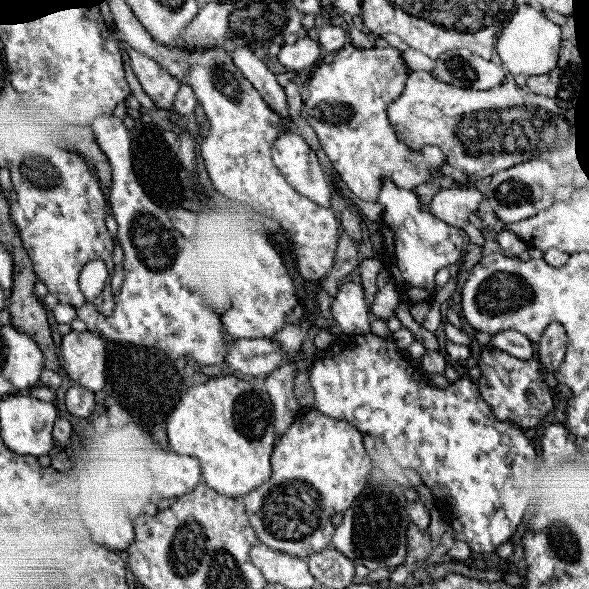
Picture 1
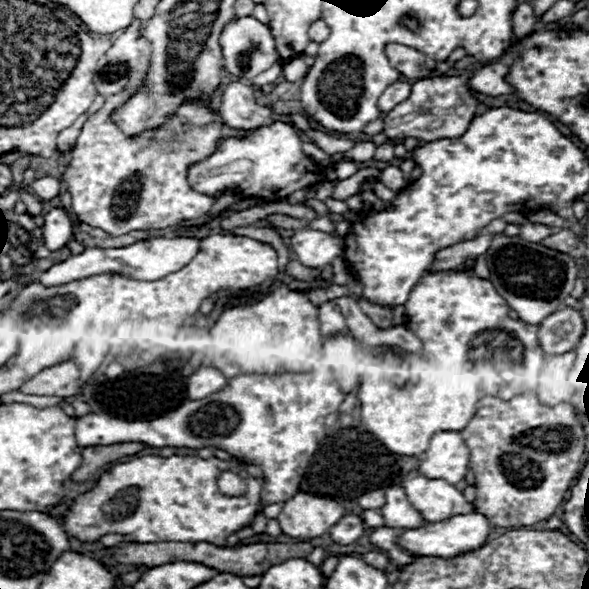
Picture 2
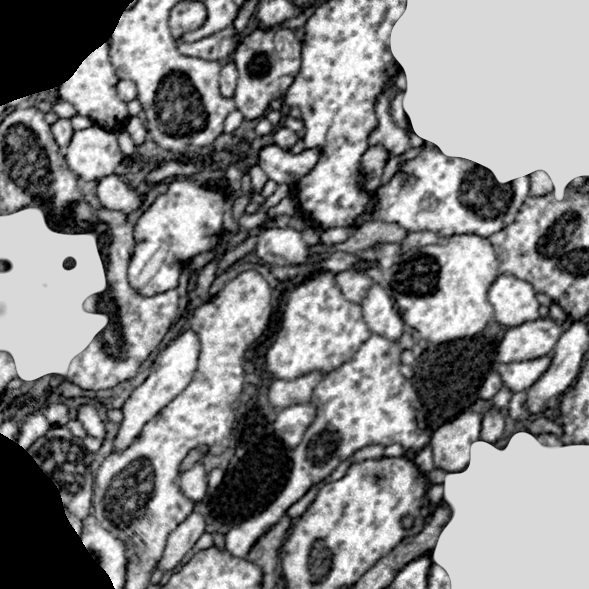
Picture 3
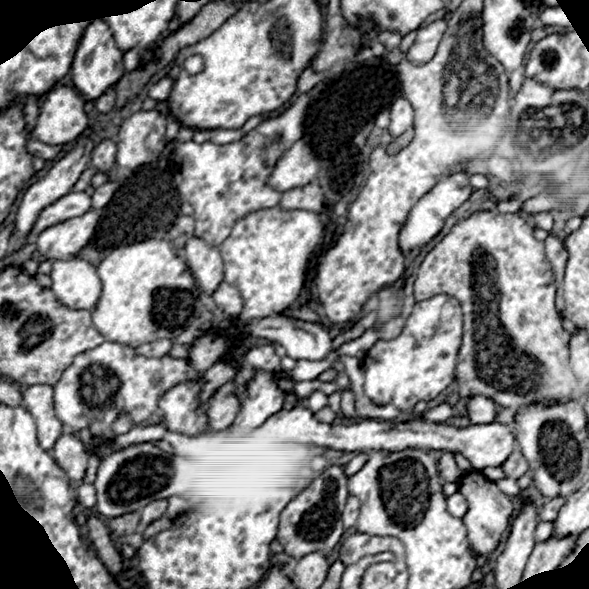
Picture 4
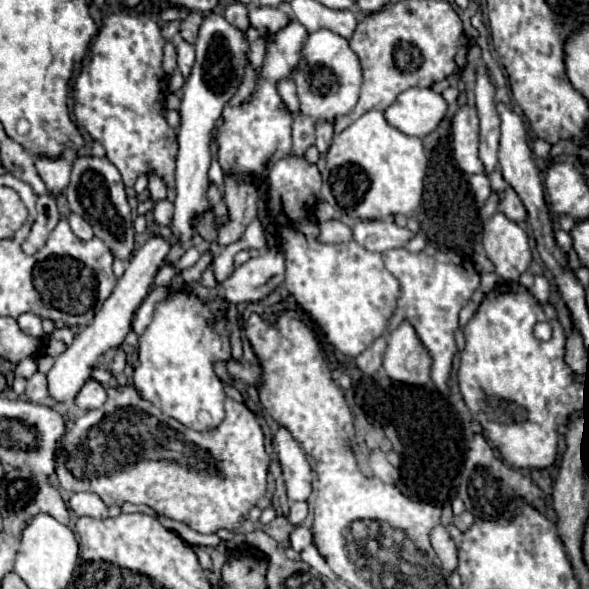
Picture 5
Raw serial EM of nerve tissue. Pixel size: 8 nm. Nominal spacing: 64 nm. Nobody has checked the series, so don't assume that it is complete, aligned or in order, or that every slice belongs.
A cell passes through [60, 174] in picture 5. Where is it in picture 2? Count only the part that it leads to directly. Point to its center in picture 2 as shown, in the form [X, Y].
[491, 80]

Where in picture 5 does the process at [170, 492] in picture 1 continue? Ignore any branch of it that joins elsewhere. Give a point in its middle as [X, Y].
[417, 113]

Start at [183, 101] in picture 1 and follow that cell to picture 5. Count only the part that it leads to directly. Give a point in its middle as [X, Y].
[382, 467]

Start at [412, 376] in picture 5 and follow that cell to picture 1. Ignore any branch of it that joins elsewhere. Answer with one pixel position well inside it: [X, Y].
[184, 221]

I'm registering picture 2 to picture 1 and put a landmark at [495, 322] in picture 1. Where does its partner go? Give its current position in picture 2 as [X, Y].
[367, 108]

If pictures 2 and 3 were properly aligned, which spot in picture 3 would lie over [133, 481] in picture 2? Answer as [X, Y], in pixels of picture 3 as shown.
[310, 545]

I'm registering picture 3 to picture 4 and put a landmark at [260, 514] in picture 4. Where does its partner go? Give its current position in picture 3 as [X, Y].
[319, 73]

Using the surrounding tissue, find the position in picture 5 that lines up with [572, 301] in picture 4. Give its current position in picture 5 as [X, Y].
[142, 527]

